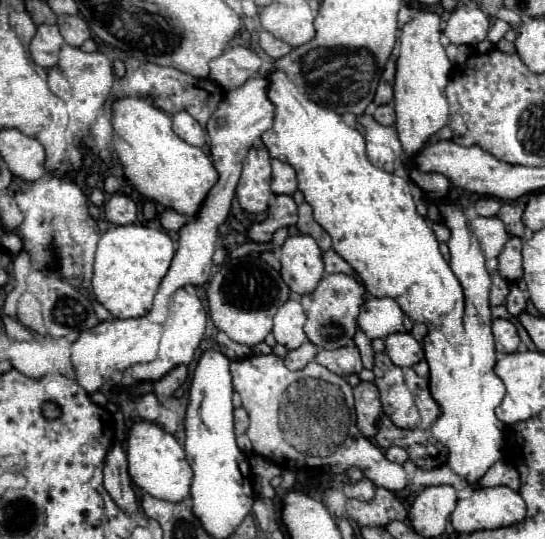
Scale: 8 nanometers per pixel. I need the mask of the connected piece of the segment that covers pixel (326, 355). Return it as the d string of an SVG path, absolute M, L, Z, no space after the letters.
M353 344L337 348L337 350L319 350L315 356L315 362L323 364L331 372L339 376L349 376L349 374L359 374L363 370L359 350Z

